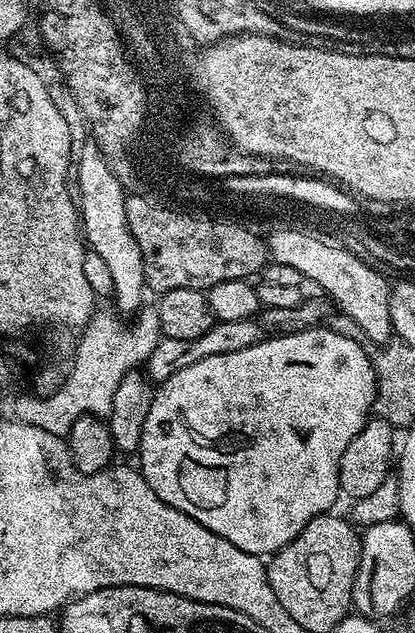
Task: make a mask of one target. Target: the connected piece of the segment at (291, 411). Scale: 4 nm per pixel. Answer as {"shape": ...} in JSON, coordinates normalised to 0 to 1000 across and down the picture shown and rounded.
{"shape":[[[786,517],[725,520],[708,526],[653,529],[617,545],[593,548],[586,555],[559,559],[504,561],[427,586],[427,592],[407,592],[371,616],[373,629],[359,643],[359,657],[349,660],[349,681],[340,681],[340,700],[330,717],[333,739],[359,769],[407,801],[475,820],[504,839],[533,845],[533,852],[552,852],[561,864],[581,864],[581,870],[600,870],[617,877],[660,877],[687,866],[757,817],[800,803],[807,790],[819,790],[817,733],[822,719],[851,694],[880,675],[896,657],[904,637],[904,581],[894,577],[887,553],[851,536],[831,536],[831,529],[812,529],[812,523]]]}

